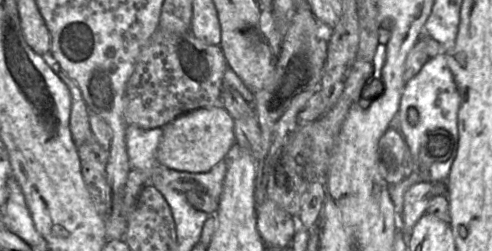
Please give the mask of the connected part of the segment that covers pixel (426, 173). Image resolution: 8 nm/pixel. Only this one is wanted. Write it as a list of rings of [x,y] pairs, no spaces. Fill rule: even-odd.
[[[444,54],[430,58],[420,72],[405,84],[398,113],[403,136],[413,157],[413,171],[400,182],[388,185],[389,195],[394,205],[396,228],[399,230],[402,230],[402,213],[406,190],[414,183],[424,180],[446,182],[449,177],[452,164],[458,152],[458,112],[460,105],[461,95]],[[438,128],[449,131],[455,141],[454,153],[444,162],[429,160],[423,148],[423,140],[426,135]]]

